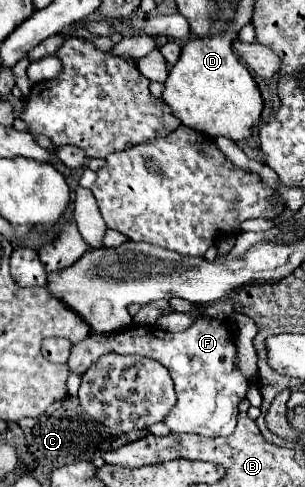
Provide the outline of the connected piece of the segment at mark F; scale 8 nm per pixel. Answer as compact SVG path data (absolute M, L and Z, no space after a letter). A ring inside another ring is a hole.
M197 317L183 333L167 333L159 327L133 325L123 333L97 335L93 333L87 341L81 341L71 349L69 367L73 373L85 373L91 363L107 353L119 355L143 355L159 361L171 373L177 393L177 405L167 415L165 423L173 433L199 433L199 435L231 435L237 425L237 405L245 399L249 379L237 367L237 341L229 321L219 317Z

